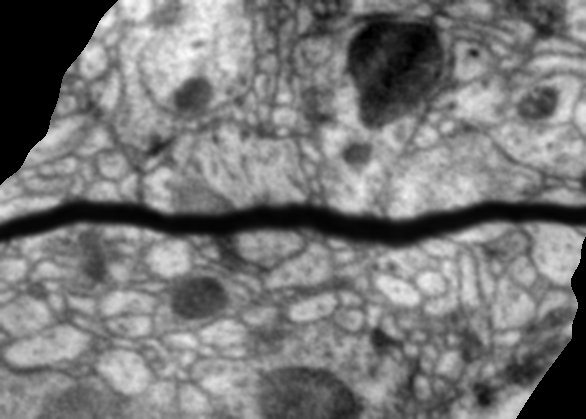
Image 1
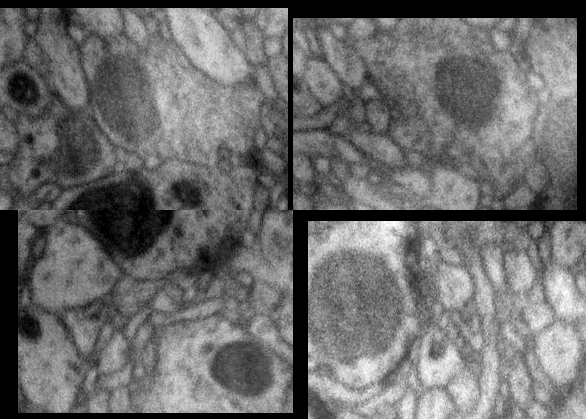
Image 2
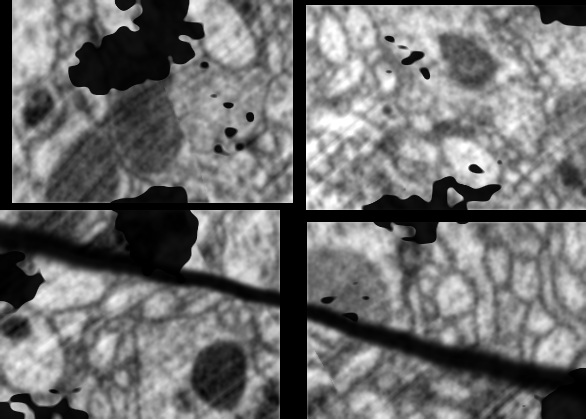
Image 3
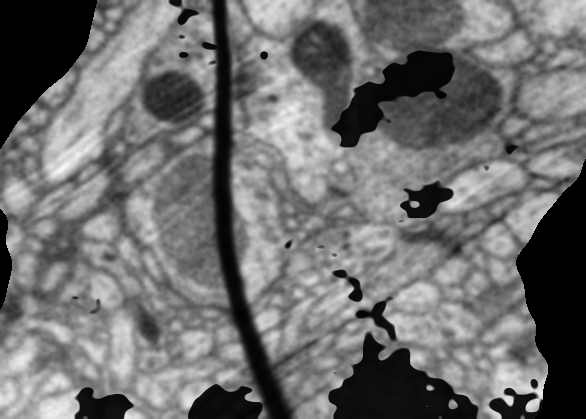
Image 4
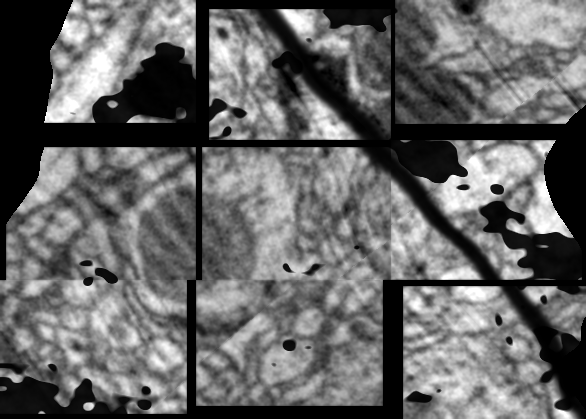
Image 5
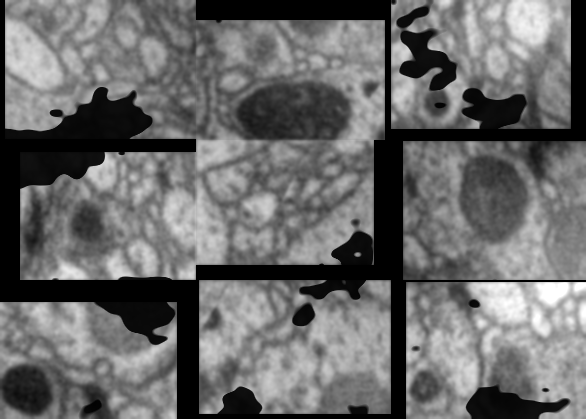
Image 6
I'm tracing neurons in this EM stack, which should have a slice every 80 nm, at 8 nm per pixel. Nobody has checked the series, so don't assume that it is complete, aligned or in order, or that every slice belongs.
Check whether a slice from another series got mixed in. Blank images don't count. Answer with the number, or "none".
none

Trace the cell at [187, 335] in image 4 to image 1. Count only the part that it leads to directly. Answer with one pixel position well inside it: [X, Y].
[169, 259]

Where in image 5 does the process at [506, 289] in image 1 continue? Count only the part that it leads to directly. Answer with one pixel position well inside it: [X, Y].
[537, 291]

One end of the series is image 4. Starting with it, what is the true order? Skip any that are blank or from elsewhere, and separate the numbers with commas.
4, 5, 3, 2, 6, 1

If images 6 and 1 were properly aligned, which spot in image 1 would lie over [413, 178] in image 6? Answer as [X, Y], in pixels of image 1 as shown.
[384, 346]

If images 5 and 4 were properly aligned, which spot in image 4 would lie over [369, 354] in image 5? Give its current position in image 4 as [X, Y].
[323, 378]

